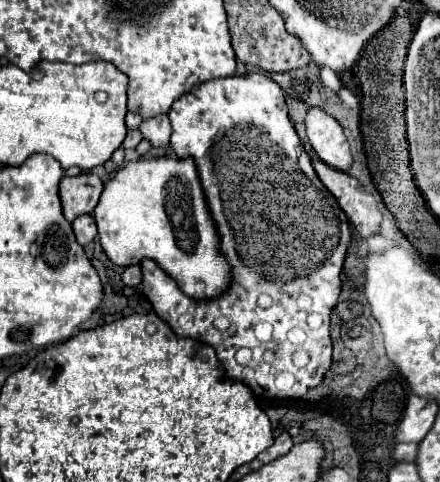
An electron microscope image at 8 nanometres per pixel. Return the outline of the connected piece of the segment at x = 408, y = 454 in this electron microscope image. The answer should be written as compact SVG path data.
M398 443L392 449L392 457L396 461L414 461L416 459L416 443Z

